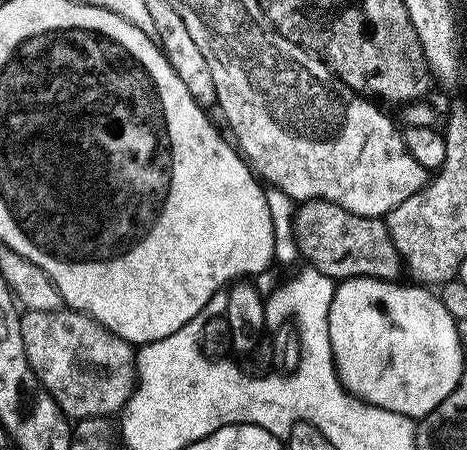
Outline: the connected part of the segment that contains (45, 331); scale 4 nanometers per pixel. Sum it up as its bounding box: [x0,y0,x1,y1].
[20,310,136,418]

